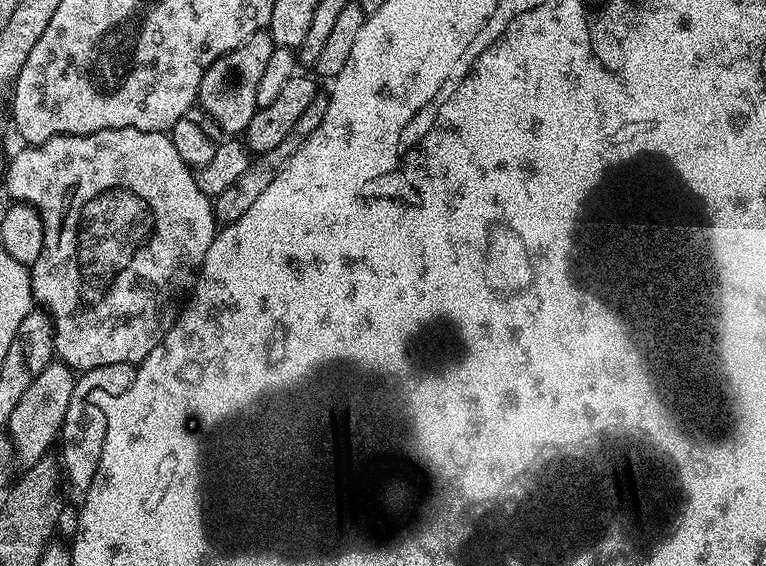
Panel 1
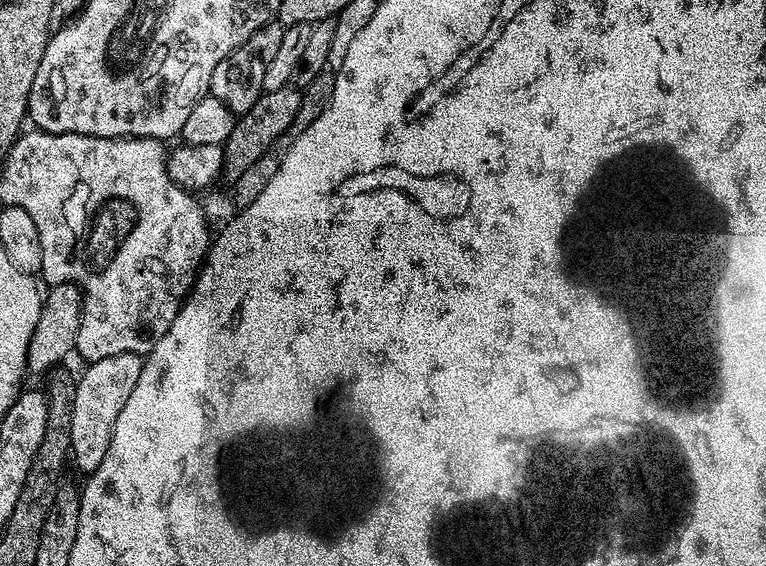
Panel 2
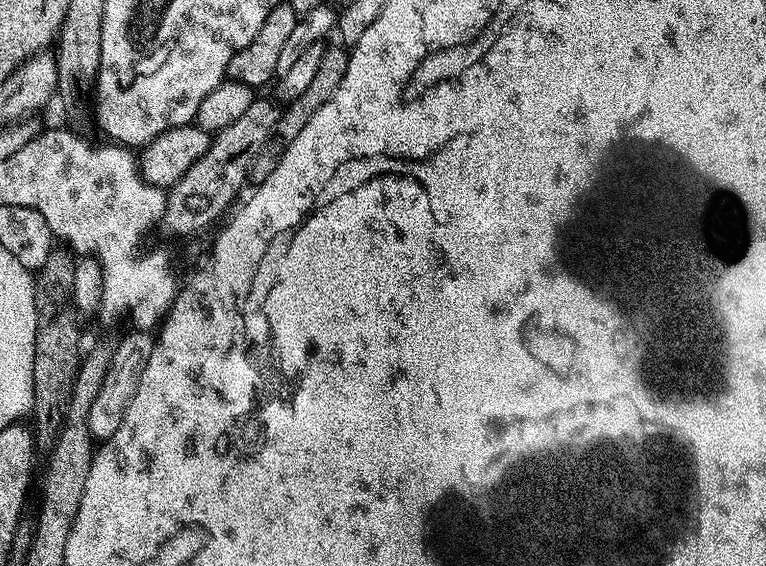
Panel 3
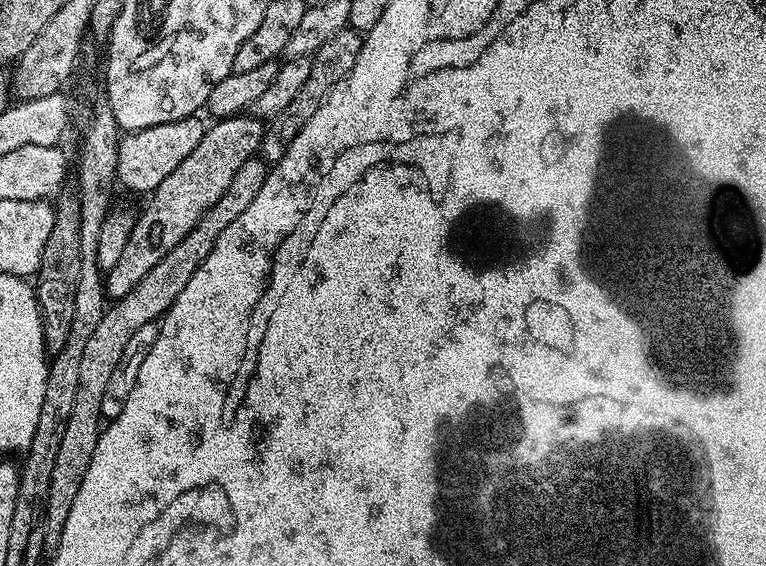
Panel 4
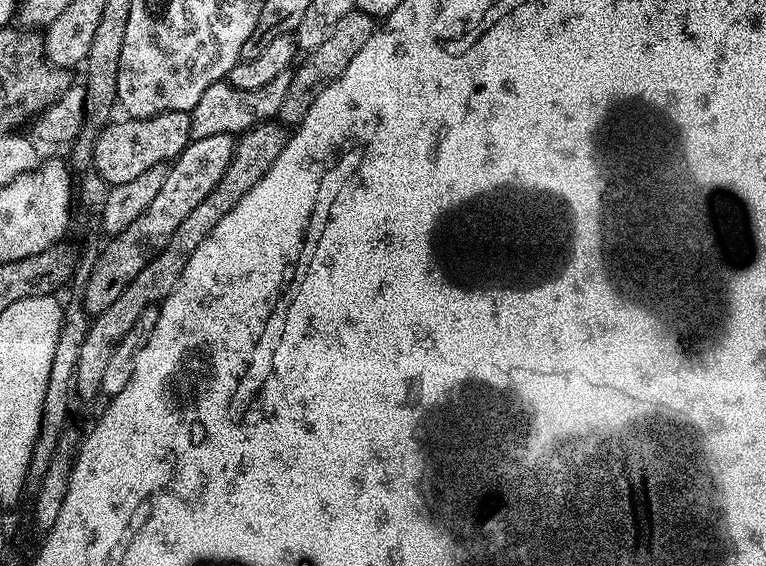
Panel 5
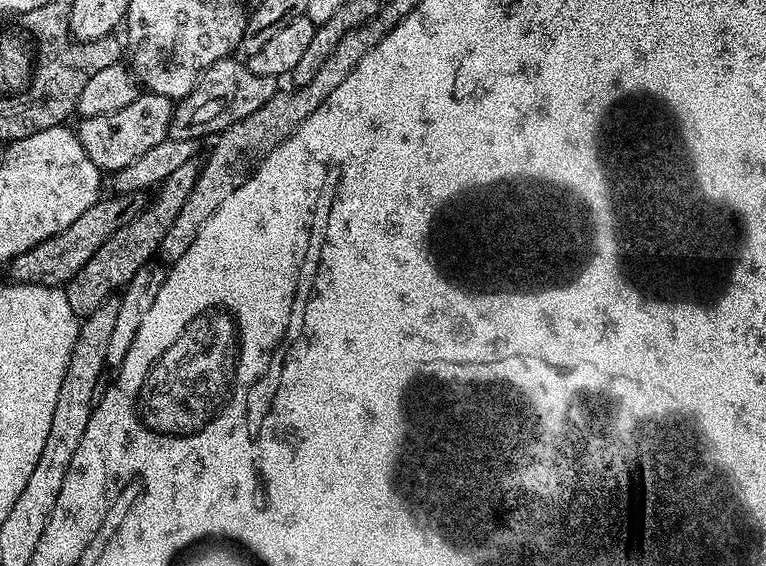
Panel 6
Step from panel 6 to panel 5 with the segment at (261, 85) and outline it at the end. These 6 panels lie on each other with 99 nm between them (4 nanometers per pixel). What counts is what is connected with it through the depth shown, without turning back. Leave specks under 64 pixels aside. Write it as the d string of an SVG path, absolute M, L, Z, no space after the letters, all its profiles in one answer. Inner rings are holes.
M286 71L278 74L278 78L274 78L274 82L266 82L266 86L262 86L258 90L238 90L227 82L210 86L210 90L206 90L206 94L202 94L202 98L198 98L198 106L194 106L191 110L192 139L210 138L214 134L232 136L248 131L255 124L269 123L273 118L279 117L282 101L286 99L286 90L290 90L291 81L292 72Z

